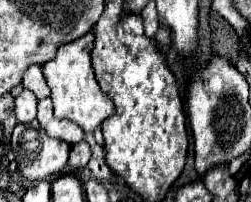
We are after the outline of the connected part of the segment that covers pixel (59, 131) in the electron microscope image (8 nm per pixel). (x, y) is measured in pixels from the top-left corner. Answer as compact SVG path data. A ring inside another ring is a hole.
M42 98L38 102L38 122L40 122L42 130L46 130L46 134L50 134L50 138L64 140L70 146L84 138L84 132L80 130L78 124L74 124L70 120L54 118L54 114L52 114L52 100L50 98Z

